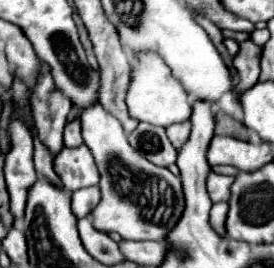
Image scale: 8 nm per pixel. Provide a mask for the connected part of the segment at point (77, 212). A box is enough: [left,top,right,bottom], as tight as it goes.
[72,186,98,218]

